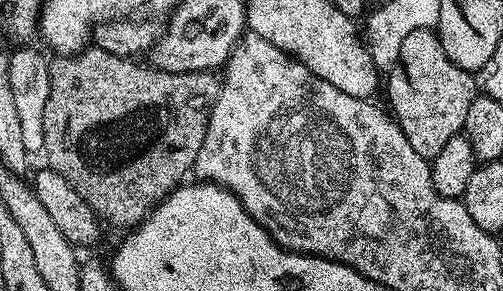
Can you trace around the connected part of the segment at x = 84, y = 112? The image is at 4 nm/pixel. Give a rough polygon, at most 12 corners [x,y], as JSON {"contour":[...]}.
{"contour":[[49,63],[49,169],[103,223],[187,181],[213,73]]}

